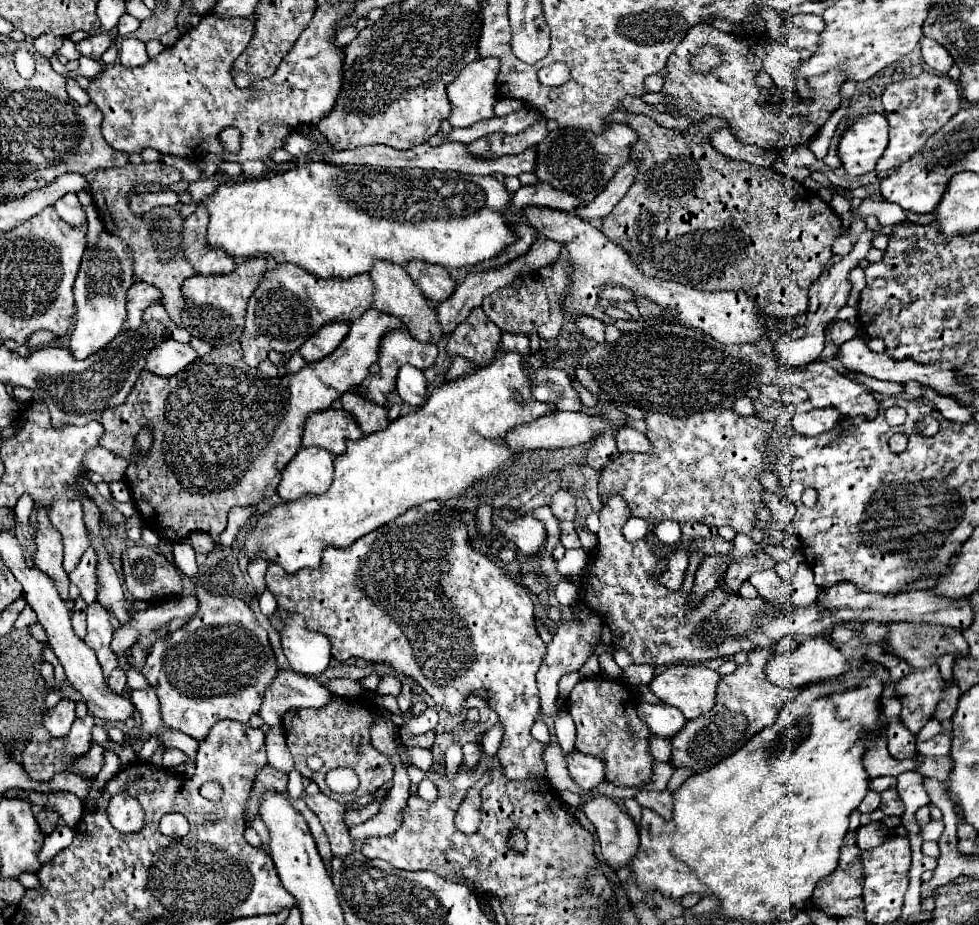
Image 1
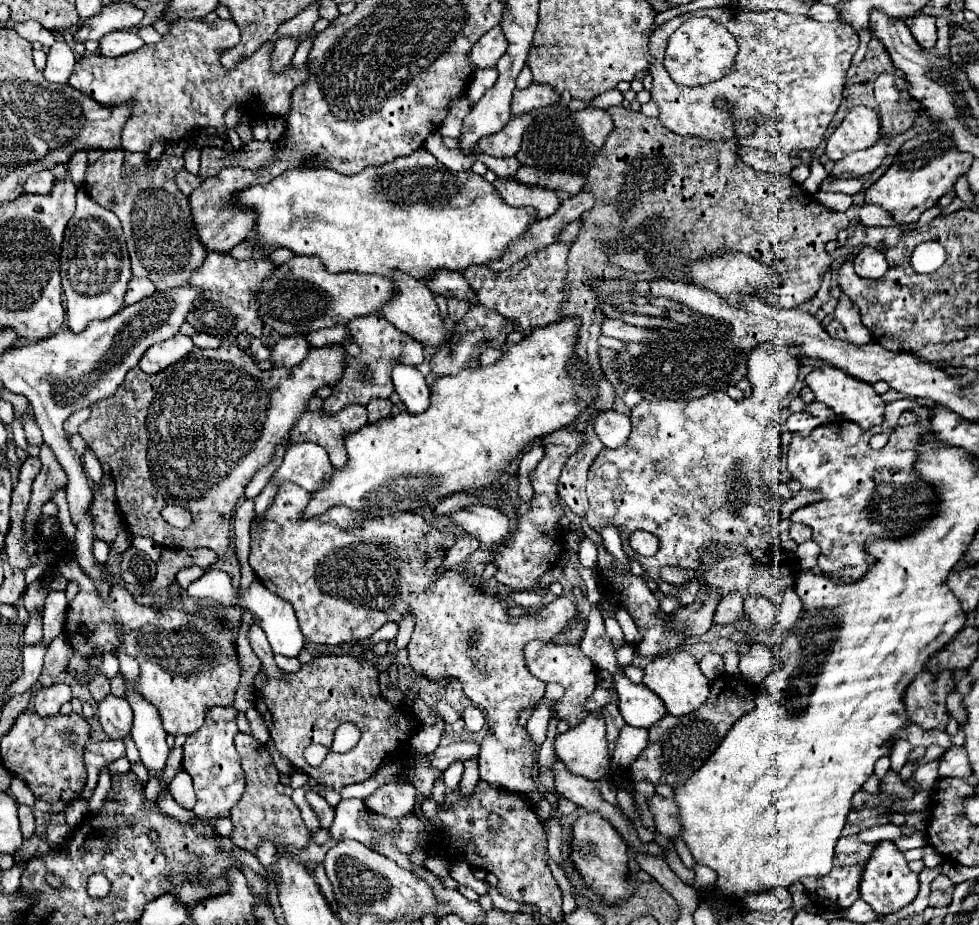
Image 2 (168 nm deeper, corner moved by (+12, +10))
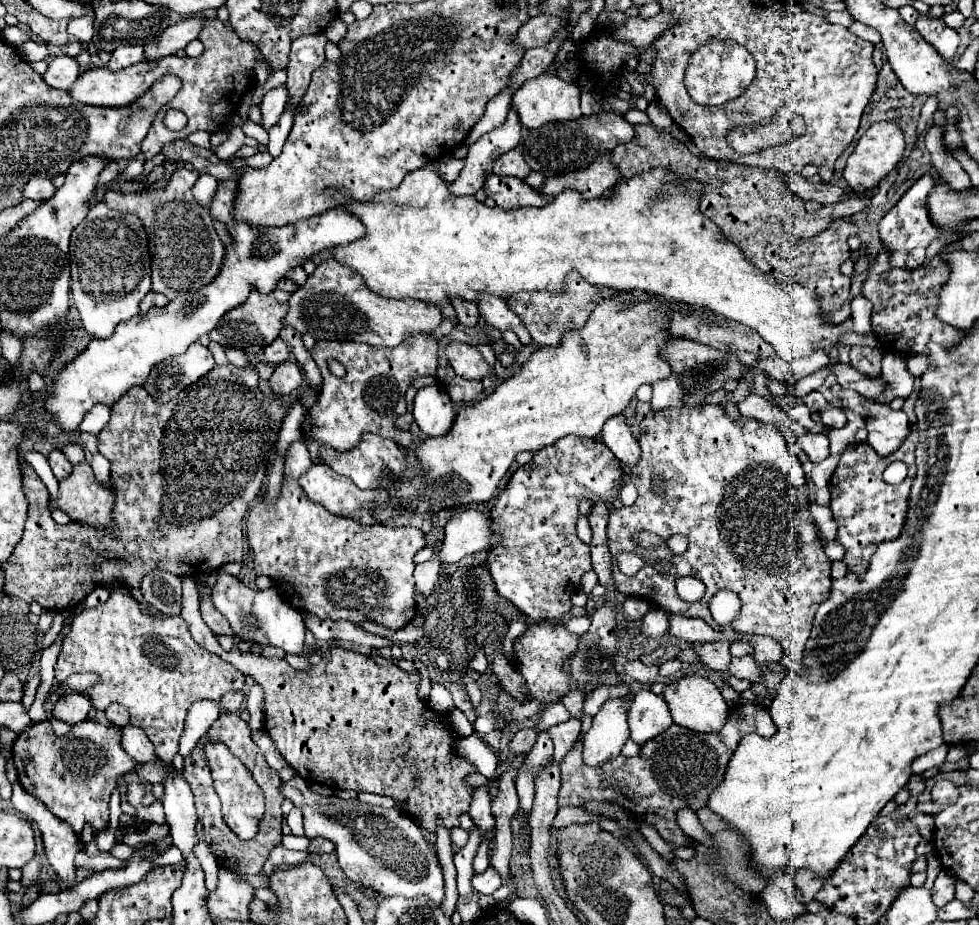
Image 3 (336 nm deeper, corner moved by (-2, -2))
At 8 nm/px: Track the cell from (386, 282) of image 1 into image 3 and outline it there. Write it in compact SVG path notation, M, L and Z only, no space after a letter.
M448 342L444 346L444 354L450 362L450 366L454 368L454 372L462 378L468 380L482 380L484 376L492 374L492 368L484 362L482 354L470 346L470 344L462 344L462 342Z

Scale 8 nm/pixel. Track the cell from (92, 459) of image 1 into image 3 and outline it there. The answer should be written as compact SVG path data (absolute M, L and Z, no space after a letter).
M66 444L62 448L62 452L66 454L66 458L72 462L72 464L80 464L84 460L84 448L80 444Z

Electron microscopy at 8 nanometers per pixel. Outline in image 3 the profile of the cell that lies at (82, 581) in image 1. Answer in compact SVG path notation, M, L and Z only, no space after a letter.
M112 592L110 598L98 606L76 614L68 636L64 638L62 652L54 666L56 680L64 682L74 672L96 672L100 682L88 690L94 708L104 710L112 702L122 704L130 712L130 724L142 726L150 742L156 746L156 754L162 762L172 762L178 752L178 742L184 732L184 722L188 708L198 700L220 700L228 690L242 690L246 676L238 672L232 664L226 664L220 656L206 652L190 636L190 630L182 618L160 618L144 616L138 602L126 592Z

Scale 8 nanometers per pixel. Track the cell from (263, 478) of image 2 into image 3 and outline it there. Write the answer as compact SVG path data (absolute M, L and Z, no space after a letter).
M296 402L290 412L286 414L284 418L284 424L282 424L282 430L280 430L280 438L278 438L278 452L280 456L286 456L288 454L288 446L296 440L300 440L302 436L302 420L306 416L306 408Z

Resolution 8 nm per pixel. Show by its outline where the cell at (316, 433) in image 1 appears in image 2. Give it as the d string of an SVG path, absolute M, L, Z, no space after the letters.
M348 406L334 416L324 416L322 412L302 412L290 430L290 442L314 442L322 446L334 468L342 470L348 462L344 438L366 424L368 414L364 406Z

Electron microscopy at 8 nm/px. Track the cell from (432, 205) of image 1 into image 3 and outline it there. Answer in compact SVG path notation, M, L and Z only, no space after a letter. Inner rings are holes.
M430 162L426 168L408 172L396 190L378 192L374 200L346 200L344 208L362 220L366 234L364 238L332 248L330 252L336 262L358 272L366 286L376 294L386 298L416 298L434 304L442 310L444 317L454 318L457 326L459 323L450 304L452 296L474 302L478 292L496 296L510 296L520 290L556 292L564 288L566 272L578 270L580 276L594 286L604 284L616 290L644 290L664 296L666 300L714 308L714 312L756 330L784 360L802 358L816 348L826 350L834 344L878 344L874 334L860 336L850 328L840 330L832 326L830 320L822 320L812 290L800 284L782 284L774 280L774 276L758 272L758 268L744 258L742 250L724 240L718 226L700 214L700 190L702 186L696 182L676 186L670 172L654 168L642 176L620 182L612 200L584 200L576 190L566 190L542 208L520 208L520 214L508 214L498 206L488 208L484 202L478 202L476 196L454 196L450 184L438 172L438 162ZM656 194L664 194L664 200L654 200Z

